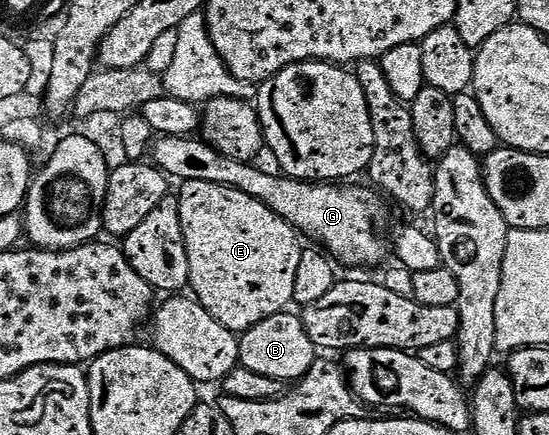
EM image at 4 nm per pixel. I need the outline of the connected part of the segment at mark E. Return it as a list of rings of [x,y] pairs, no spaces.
[[[191,180],[180,188],[182,190],[177,203],[187,248],[192,297],[207,312],[211,312],[211,316],[215,316],[219,324],[234,332],[250,330],[255,324],[282,313],[288,307],[285,305],[293,302],[295,272],[303,253],[298,231],[294,230],[290,222],[284,222],[271,208],[234,186],[207,184],[207,180]]]

